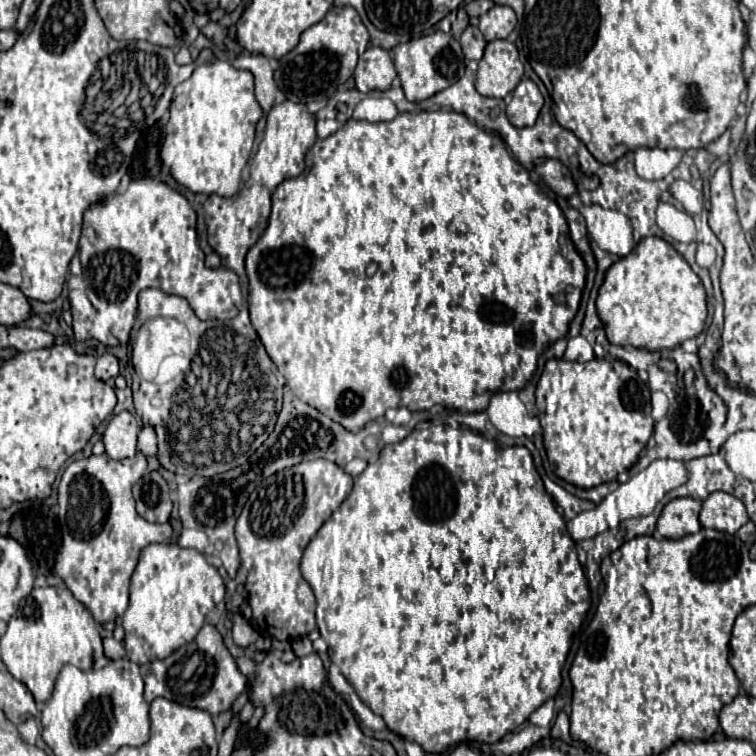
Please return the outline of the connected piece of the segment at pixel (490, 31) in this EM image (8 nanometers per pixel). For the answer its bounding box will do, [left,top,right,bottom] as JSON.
[480,5,516,43]

